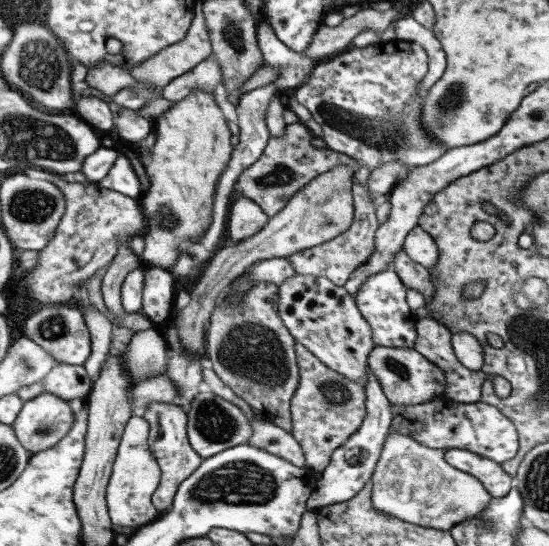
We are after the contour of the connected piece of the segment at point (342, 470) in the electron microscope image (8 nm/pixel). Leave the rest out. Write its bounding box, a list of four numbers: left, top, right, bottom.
[306,366,391,511]

